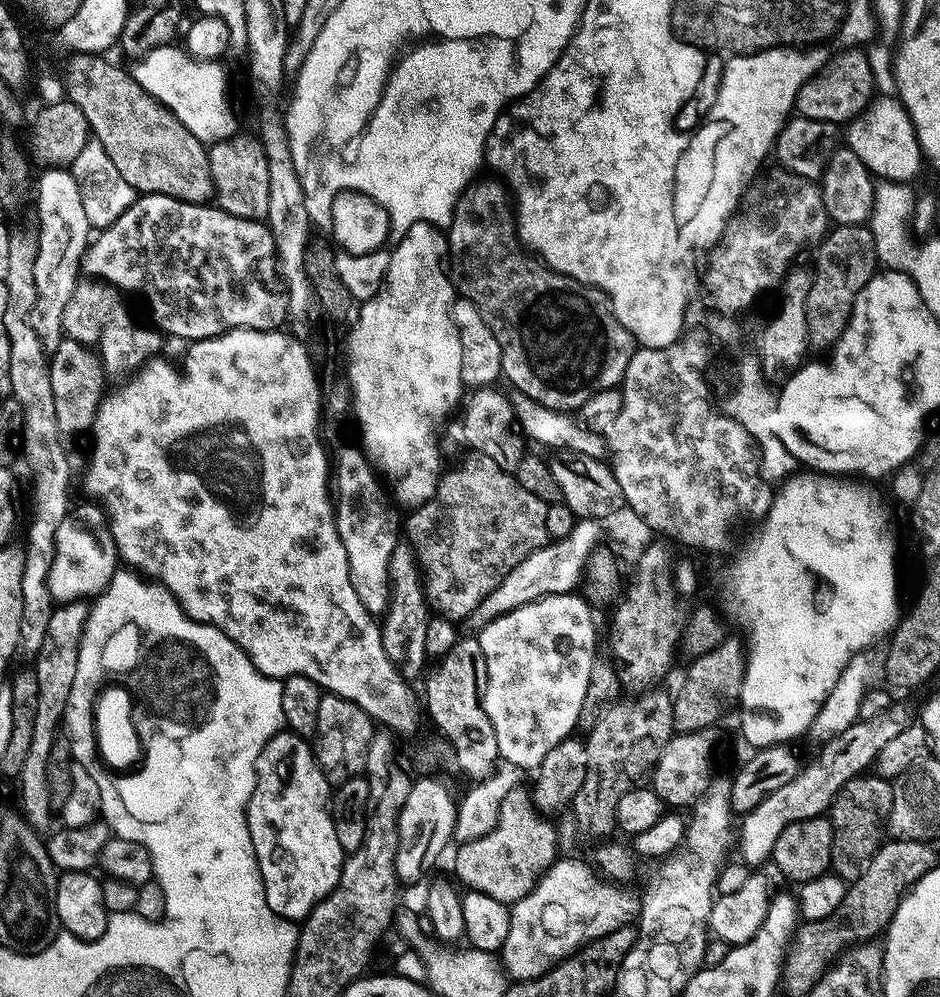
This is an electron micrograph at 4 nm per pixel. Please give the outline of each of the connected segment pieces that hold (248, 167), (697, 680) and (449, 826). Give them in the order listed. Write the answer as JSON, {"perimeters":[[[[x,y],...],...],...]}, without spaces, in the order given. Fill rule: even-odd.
{"perimeters":[[[[240,139],[220,140],[208,148],[214,200],[223,212],[247,220],[263,221],[267,217],[270,202],[270,174],[264,148],[259,142],[248,143]]],[[[729,633],[714,650],[695,657],[690,663],[692,664],[688,668],[688,676],[678,692],[675,692],[672,701],[674,730],[677,733],[712,728],[720,716],[722,705],[735,703],[739,699],[741,682],[747,668],[745,641],[738,635]]],[[[417,779],[406,798],[406,806],[402,806],[402,814],[398,822],[397,881],[418,879],[423,874],[428,859],[435,852],[442,851],[453,839],[458,800],[456,796],[452,797],[451,790],[440,780],[443,779]]]]}

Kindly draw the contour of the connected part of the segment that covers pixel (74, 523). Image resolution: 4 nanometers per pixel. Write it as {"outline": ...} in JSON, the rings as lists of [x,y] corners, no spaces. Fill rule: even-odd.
{"outline":[[[88,503],[92,504],[80,504],[77,508],[75,505],[58,526],[56,553],[48,575],[53,601],[95,598],[108,587],[118,570],[118,553],[108,514],[99,503]]]}

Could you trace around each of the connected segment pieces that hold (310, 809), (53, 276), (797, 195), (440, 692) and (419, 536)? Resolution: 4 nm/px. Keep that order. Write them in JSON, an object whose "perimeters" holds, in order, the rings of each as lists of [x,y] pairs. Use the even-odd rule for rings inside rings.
{"perimeters":[[[[287,730],[271,736],[266,746],[262,746],[262,754],[258,754],[256,785],[248,803],[248,829],[266,890],[266,902],[270,910],[282,918],[293,922],[303,921],[312,913],[312,907],[321,904],[338,886],[346,854],[342,850],[342,842],[338,842],[338,834],[334,834],[329,808],[330,785],[324,771],[316,767],[313,745],[305,737]],[[299,768],[312,772],[312,796],[300,796],[300,776],[296,773]]],[[[48,166],[45,172],[39,173],[34,184],[36,196],[36,216],[40,219],[40,237],[35,237],[36,261],[34,262],[34,286],[36,297],[34,306],[28,315],[27,327],[36,333],[39,347],[51,350],[58,346],[58,342],[65,339],[64,327],[62,326],[62,314],[66,311],[66,301],[70,294],[74,294],[74,286],[81,279],[81,261],[90,245],[90,235],[93,231],[92,224],[87,221],[85,207],[82,206],[82,194],[78,182],[72,176],[71,171],[64,166]]],[[[773,168],[773,172],[757,175],[745,187],[740,205],[706,256],[702,288],[708,291],[707,303],[726,317],[731,317],[732,312],[746,311],[763,292],[779,289],[795,265],[792,263],[808,247],[819,245],[830,228],[820,184],[802,178],[788,168]]],[[[457,639],[449,652],[439,657],[437,664],[440,665],[432,673],[427,673],[428,681],[424,684],[427,715],[429,712],[433,722],[440,727],[437,728],[439,735],[450,742],[456,755],[456,768],[464,771],[472,782],[486,779],[500,760],[498,738],[494,738],[494,726],[490,726],[490,718],[484,713],[482,688],[478,683],[478,665],[483,658],[479,639]]],[[[468,454],[461,462],[460,468],[452,468],[440,477],[440,485],[436,487],[435,499],[444,503],[448,511],[448,541],[445,544],[436,544],[434,537],[428,533],[424,525],[423,511],[416,510],[412,517],[406,520],[406,540],[416,551],[416,558],[420,561],[420,567],[424,578],[424,592],[428,596],[431,609],[444,615],[447,620],[463,622],[471,617],[476,607],[534,550],[549,543],[550,537],[546,530],[546,510],[548,505],[542,502],[542,498],[534,498],[526,486],[516,481],[513,473],[502,470],[498,462],[489,456]]]]}

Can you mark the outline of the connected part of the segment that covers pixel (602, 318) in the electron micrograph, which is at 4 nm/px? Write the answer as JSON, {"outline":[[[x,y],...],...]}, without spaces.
{"outline":[[[481,178],[473,179],[472,183],[460,193],[460,197],[456,203],[456,209],[452,212],[452,223],[449,224],[446,229],[448,251],[450,253],[450,272],[454,277],[454,287],[463,299],[474,302],[474,306],[478,306],[482,318],[486,318],[486,322],[494,330],[494,334],[498,338],[498,346],[502,346],[503,379],[505,381],[508,379],[509,382],[512,383],[511,387],[515,389],[515,391],[534,398],[534,402],[538,402],[547,408],[579,410],[594,394],[598,394],[607,388],[617,387],[617,385],[623,381],[626,366],[630,362],[630,358],[633,352],[636,351],[638,345],[636,341],[632,339],[632,335],[626,330],[626,326],[622,326],[622,322],[618,322],[618,318],[612,312],[612,301],[609,300],[602,289],[591,288],[588,284],[578,282],[566,274],[555,272],[555,270],[548,267],[543,260],[533,255],[533,253],[521,243],[520,234],[516,230],[514,200],[510,195],[509,189],[505,187],[499,179],[480,179]]]}

